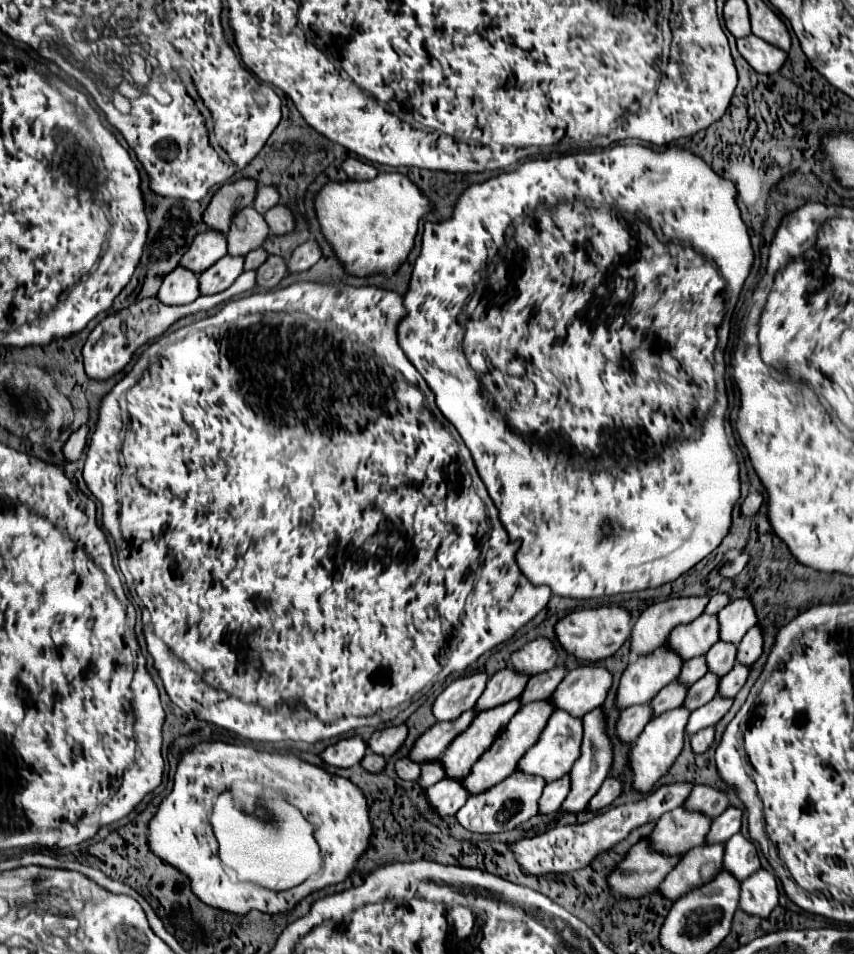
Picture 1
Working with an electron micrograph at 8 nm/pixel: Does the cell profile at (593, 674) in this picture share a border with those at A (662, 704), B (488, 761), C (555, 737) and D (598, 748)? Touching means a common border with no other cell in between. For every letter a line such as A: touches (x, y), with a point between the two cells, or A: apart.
A: apart
B: touches (551, 704)
C: touches (569, 713)
D: touches (591, 710)

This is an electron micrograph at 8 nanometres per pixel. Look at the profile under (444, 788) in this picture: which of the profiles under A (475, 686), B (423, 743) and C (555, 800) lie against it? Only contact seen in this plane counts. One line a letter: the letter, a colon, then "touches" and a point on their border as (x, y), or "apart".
A: apart
B: apart
C: apart

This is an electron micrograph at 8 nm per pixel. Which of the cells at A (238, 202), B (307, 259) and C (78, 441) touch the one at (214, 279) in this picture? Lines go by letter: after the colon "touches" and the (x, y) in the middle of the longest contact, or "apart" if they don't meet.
A: apart
B: apart
C: apart

